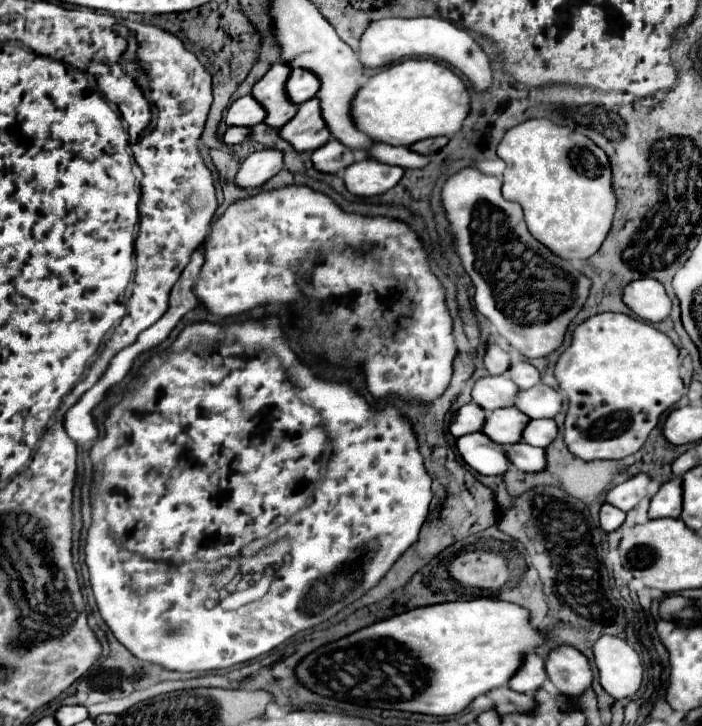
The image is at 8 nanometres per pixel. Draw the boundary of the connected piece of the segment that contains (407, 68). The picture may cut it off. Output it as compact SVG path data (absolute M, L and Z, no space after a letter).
M406 59L372 75L352 99L350 115L372 141L410 147L428 137L452 137L468 115L468 91L458 75L430 59Z

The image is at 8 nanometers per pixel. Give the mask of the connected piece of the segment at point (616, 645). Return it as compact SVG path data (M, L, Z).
M602 635L592 645L600 685L614 699L634 695L642 683L642 661L620 637Z

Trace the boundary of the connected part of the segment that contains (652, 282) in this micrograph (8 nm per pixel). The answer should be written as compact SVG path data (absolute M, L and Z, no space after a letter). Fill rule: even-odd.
M636 279L624 287L624 305L628 305L640 319L664 321L670 315L672 301L664 291L664 285L656 279Z

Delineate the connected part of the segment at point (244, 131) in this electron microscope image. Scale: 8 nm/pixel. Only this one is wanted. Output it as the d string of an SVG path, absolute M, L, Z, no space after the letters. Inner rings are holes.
M228 127L222 141L228 145L236 145L236 143L242 143L244 139L248 137L248 127Z

